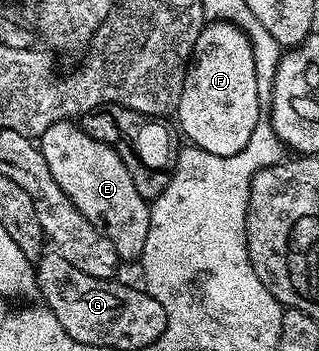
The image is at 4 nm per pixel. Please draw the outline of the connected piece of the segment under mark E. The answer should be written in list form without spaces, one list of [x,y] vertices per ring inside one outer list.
[[[59,120],[39,137],[42,157],[61,190],[65,191],[77,210],[103,236],[113,242],[116,257],[138,261],[149,234],[151,208],[133,185],[128,168],[115,148],[85,134],[74,121]]]

